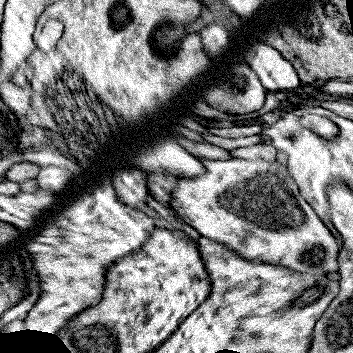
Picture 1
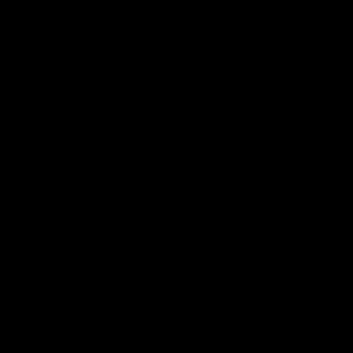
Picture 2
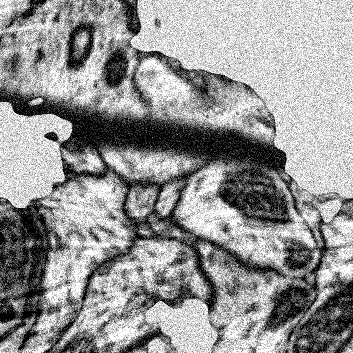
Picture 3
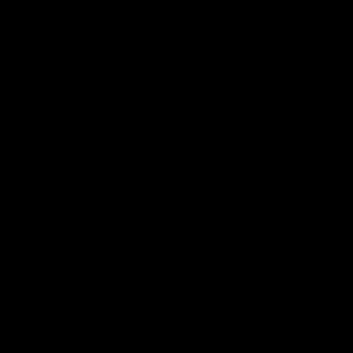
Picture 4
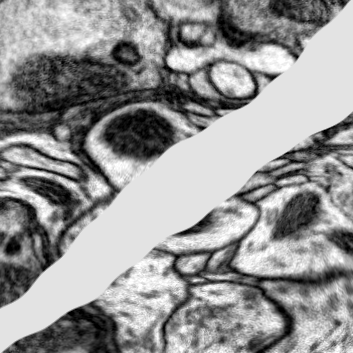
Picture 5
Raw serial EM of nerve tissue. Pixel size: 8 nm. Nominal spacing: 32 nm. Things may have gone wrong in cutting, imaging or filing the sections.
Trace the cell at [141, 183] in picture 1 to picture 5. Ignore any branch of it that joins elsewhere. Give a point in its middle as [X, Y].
[191, 265]

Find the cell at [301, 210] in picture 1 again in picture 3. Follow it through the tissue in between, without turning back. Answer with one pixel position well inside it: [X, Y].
[253, 205]

